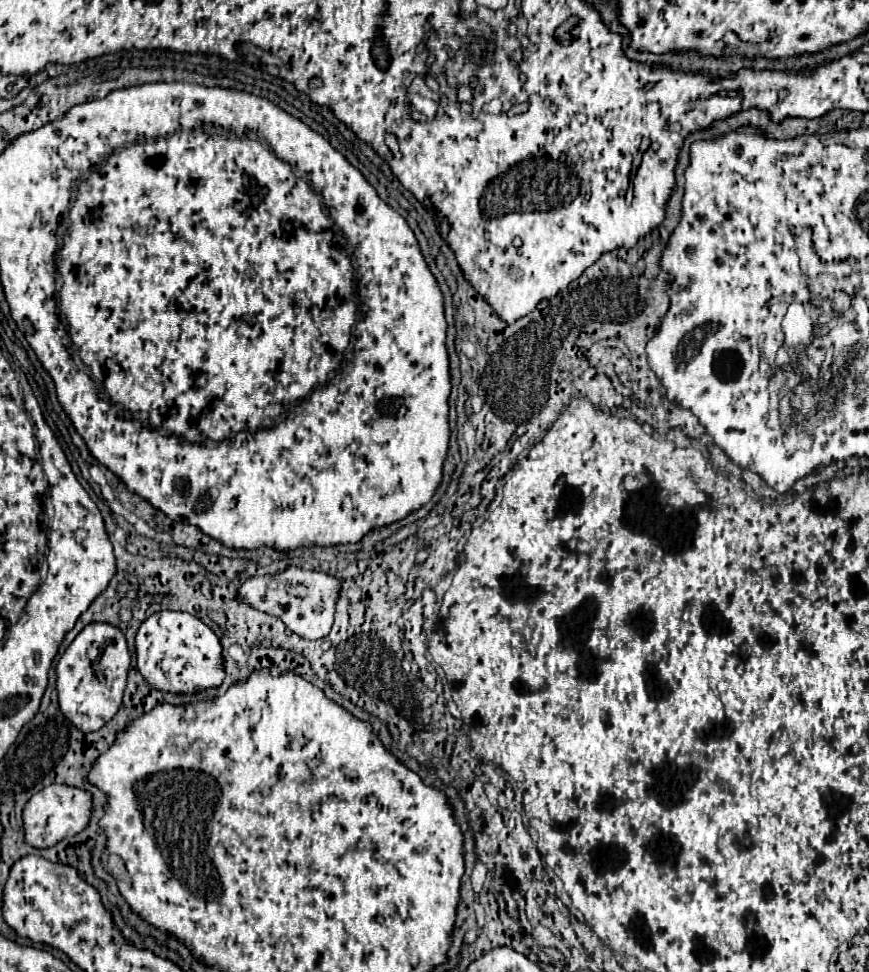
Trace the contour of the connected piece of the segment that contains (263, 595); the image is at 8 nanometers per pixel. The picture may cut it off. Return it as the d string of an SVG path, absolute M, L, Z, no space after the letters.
M287 566L287 570L277 574L265 574L265 576L253 576L249 578L241 590L239 598L245 604L251 604L253 608L267 612L271 616L281 618L289 630L295 634L307 638L307 640L319 640L325 638L333 624L335 604L339 600L339 580L327 572L317 570L305 570L299 566Z

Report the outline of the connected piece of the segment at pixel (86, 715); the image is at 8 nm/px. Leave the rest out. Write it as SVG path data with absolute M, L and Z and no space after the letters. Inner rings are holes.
M107 622L87 624L71 642L71 646L65 650L55 668L59 708L65 714L65 718L69 718L69 722L73 722L73 726L77 726L77 730L85 734L101 730L122 705L121 698L127 686L127 670L129 670L129 650L123 632ZM107 642L111 644L103 650L101 656L101 672L107 682L99 682L97 676L93 674L93 660L99 656L99 650Z

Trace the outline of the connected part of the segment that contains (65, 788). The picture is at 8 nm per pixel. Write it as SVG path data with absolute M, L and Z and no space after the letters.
M53 784L37 792L23 810L23 822L25 822L25 838L35 848L51 848L59 840L75 836L85 830L85 826L91 820L91 794L81 788L73 788L69 784Z

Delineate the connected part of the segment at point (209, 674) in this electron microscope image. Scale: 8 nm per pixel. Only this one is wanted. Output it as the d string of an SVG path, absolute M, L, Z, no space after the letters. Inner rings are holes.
M157 612L149 616L136 635L137 670L149 686L159 692L197 694L207 688L219 688L225 680L223 646L215 632L189 612ZM175 678L175 680L171 680Z

